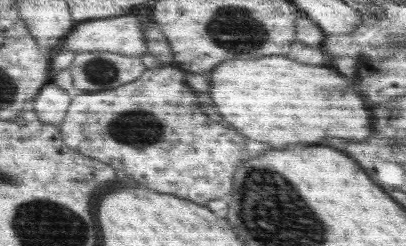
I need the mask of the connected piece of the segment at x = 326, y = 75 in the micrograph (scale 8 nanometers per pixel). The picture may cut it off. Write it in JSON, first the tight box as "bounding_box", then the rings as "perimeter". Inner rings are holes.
{"bounding_box":[206,55,371,146],"perimeter":[[[271,55],[255,60],[223,61],[206,76],[211,80],[209,98],[213,100],[215,110],[233,130],[251,140],[261,140],[270,146],[293,146],[299,142],[315,144],[327,136],[363,140],[371,134],[371,114],[367,104],[355,90],[355,84],[335,70],[334,66],[309,66],[299,64],[287,55]]]}

